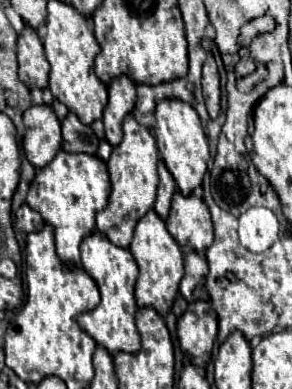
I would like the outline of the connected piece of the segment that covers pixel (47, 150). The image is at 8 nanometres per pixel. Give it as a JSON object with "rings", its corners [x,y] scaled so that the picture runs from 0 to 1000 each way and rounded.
{"rings":[[[110,270],[82,290],[82,321],[89,404],[123,434],[144,434],[144,424],[164,424],[185,409],[185,393],[199,393],[212,368],[205,311],[171,270]]]}

